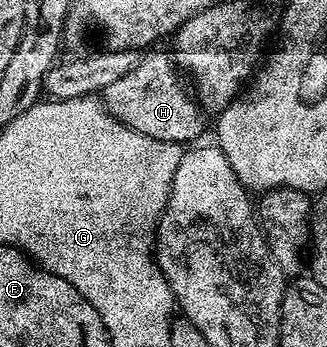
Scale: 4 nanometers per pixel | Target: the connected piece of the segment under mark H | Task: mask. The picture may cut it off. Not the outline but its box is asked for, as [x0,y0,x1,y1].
[101,54,205,145]

